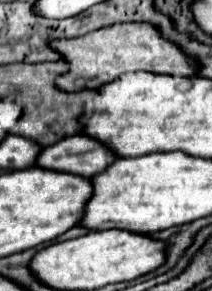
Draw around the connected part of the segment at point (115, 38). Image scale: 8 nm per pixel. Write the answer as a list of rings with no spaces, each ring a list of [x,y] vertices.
[[[113,24],[101,28],[97,32],[89,32],[79,38],[71,40],[57,40],[53,42],[57,54],[69,64],[67,72],[55,78],[55,86],[65,92],[79,92],[79,90],[93,90],[107,82],[113,82],[125,72],[145,70],[153,74],[169,74],[169,76],[193,76],[195,66],[173,42],[161,38],[161,34],[151,24]]]

